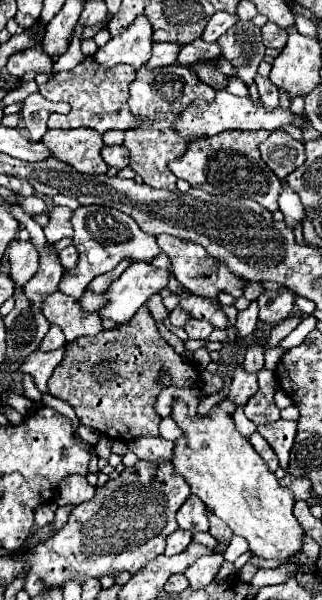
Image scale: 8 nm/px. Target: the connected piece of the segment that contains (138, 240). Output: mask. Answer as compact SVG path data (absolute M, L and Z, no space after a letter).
M80 206L72 214L72 226L74 226L74 246L80 254L80 262L76 268L64 274L60 282L60 290L68 296L80 298L86 290L88 282L104 272L110 272L118 266L120 260L132 260L132 262L152 262L162 250L156 244L156 238L142 232L138 224L124 212L106 208L106 206Z

